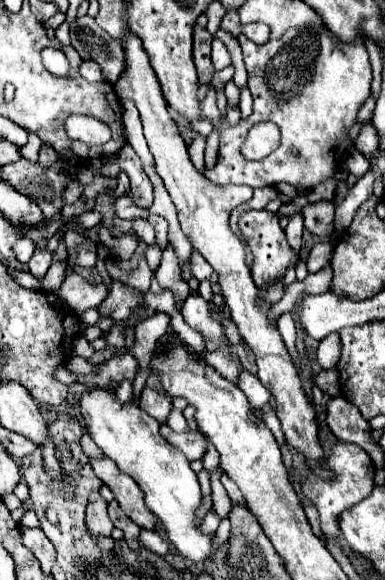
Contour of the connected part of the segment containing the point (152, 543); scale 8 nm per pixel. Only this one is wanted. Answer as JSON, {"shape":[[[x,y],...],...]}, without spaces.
{"shape":[[[141,529],[139,533],[139,545],[151,553],[157,553],[157,555],[165,555],[169,551],[169,545],[163,541],[163,537],[157,533],[157,531],[147,531],[147,529]]]}

